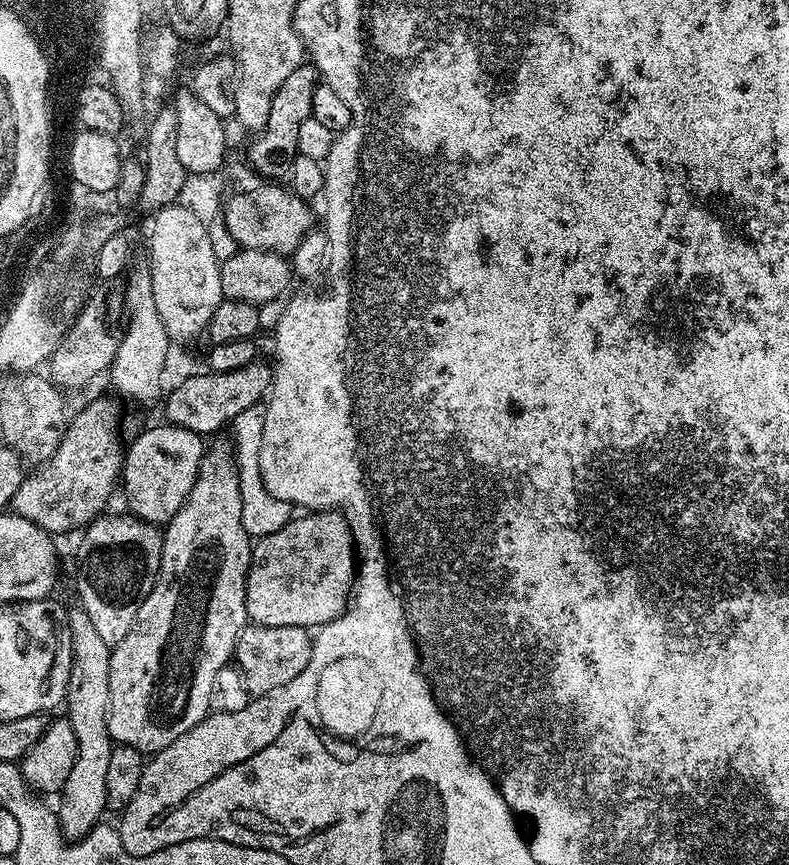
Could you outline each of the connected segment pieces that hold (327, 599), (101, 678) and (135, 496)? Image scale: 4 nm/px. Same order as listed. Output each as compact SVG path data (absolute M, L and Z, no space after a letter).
M312 510L300 515L252 545L246 610L253 624L316 630L337 620L348 606L358 567L348 521L336 510Z
M68 608L68 621L72 635L72 665L68 679L66 697L66 719L74 726L74 738L78 738L78 751L70 778L66 778L62 795L59 797L58 819L60 831L69 841L75 842L101 823L108 803L106 802L106 773L110 754L114 747L108 733L108 707L110 707L110 658L112 648L102 642L94 622L85 614L83 608Z
M161 422L138 433L124 454L122 492L124 488L124 496L128 499L127 511L147 524L167 525L186 502L198 478L205 451L206 440L201 433L177 424Z

